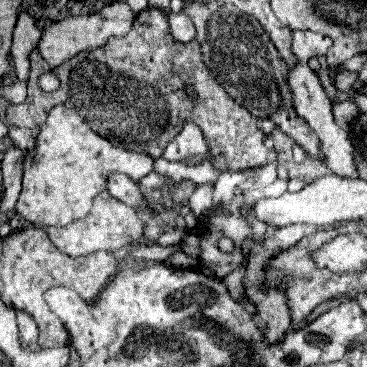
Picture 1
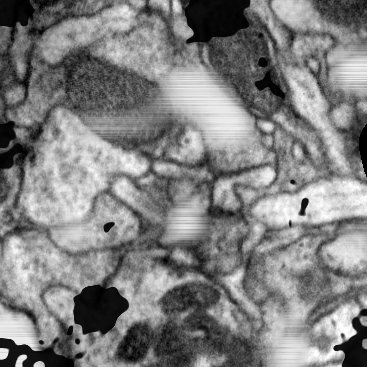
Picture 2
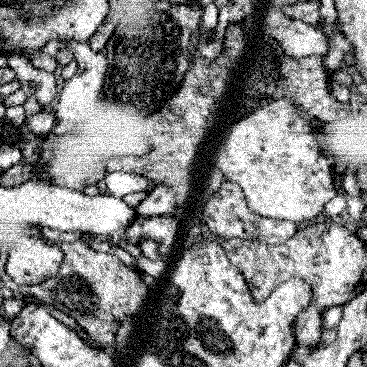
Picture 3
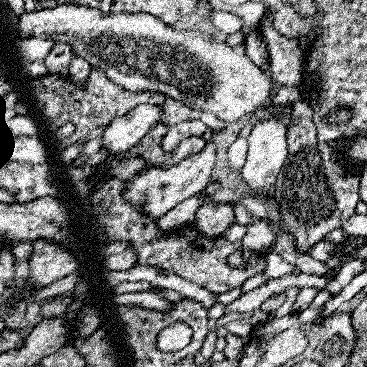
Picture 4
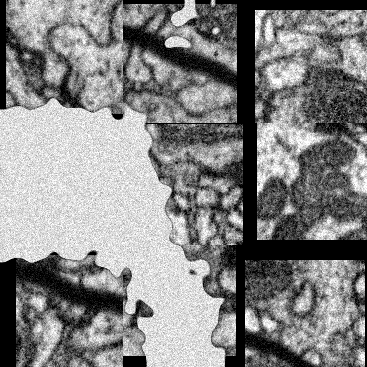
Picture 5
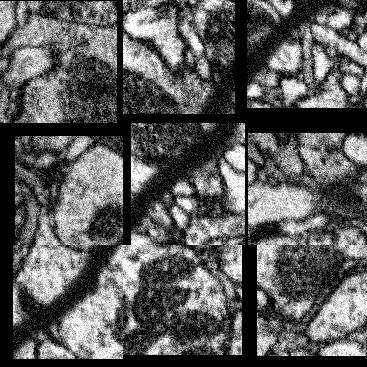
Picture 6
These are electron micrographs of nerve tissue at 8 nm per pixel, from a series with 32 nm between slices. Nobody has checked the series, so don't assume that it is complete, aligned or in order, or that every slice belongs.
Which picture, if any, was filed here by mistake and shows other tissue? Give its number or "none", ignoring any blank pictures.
4

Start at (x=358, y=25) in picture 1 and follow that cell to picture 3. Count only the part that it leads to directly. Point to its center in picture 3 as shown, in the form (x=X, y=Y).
(x=23, y=28)

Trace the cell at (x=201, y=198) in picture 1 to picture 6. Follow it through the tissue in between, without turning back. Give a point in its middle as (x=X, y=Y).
(x=183, y=187)

